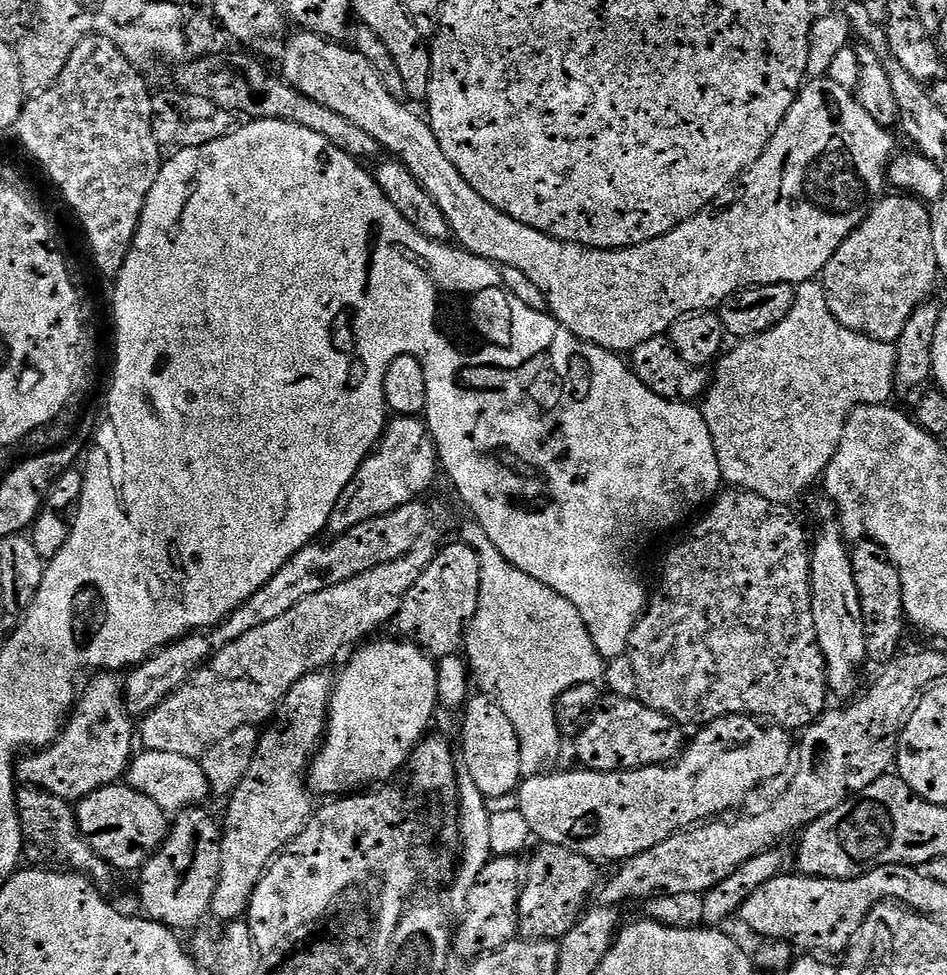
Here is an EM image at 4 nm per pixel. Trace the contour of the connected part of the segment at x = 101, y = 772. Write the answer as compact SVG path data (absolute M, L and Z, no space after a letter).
M103 670L95 675L85 688L83 685L70 719L56 741L17 759L16 779L21 785L41 788L69 802L79 802L94 794L94 790L102 790L125 779L134 756L134 720L124 703L121 677Z

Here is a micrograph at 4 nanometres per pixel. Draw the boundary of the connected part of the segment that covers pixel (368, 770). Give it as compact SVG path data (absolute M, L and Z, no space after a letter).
M407 638L395 639L361 643L351 653L344 673L335 677L328 731L306 777L317 797L343 798L371 789L371 784L386 783L411 761L412 751L429 731L428 723L438 711L437 661L419 644Z

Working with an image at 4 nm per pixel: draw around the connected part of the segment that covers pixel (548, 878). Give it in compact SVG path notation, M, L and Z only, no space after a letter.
M541 843L540 849L532 856L532 861L526 864L526 871L522 876L520 901L518 902L518 922L516 923L519 935L526 940L555 940L559 941L579 922L589 907L588 895L595 893L597 865L590 858L572 852L562 846Z

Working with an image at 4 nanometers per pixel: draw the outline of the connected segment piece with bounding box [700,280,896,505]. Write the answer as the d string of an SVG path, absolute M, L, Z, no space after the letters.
M808 281L795 287L795 300L790 312L784 317L776 327L763 332L760 335L750 336L742 341L736 348L731 348L717 361L716 372L713 371L709 386L705 391L700 409L706 424L710 429L711 437L714 441L714 450L718 457L718 466L721 479L732 488L741 491L759 494L762 498L779 504L793 503L815 479L816 481L823 475L826 466L836 453L840 444L842 430L849 414L860 405L884 404L891 401L891 394L895 389L896 377L896 347L889 341L870 339L869 336L860 332L852 331L848 327L842 326L833 316L833 312L826 302L825 290L819 281Z

